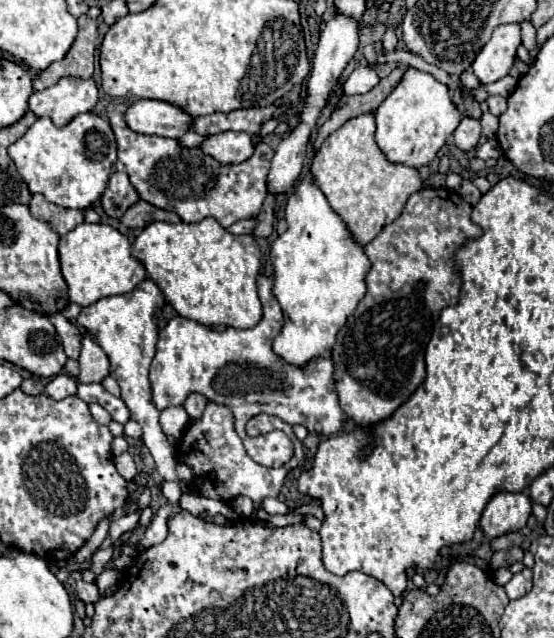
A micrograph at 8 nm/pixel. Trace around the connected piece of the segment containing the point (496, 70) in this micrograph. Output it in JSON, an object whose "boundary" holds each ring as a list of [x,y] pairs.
{"boundary":[[[522,23],[498,25],[496,31],[492,33],[492,39],[482,47],[478,57],[474,59],[472,71],[484,85],[494,83],[508,75],[516,59],[516,49],[522,43],[520,29]]]}

